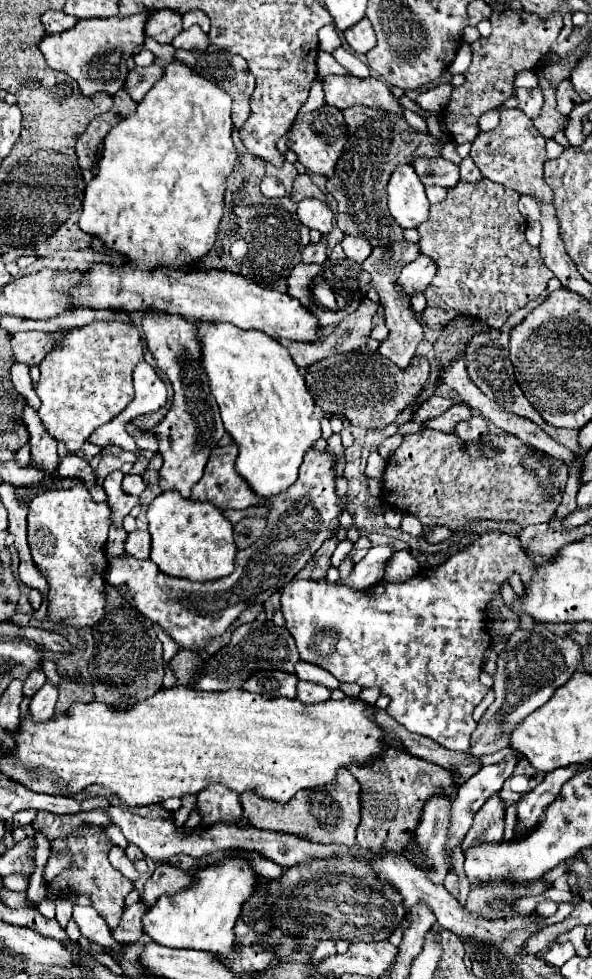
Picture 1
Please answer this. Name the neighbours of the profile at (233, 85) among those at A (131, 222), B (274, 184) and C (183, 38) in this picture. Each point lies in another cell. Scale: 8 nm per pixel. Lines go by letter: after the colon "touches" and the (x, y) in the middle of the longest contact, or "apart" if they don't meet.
A: touches (213, 83)
B: apart
C: touches (192, 50)

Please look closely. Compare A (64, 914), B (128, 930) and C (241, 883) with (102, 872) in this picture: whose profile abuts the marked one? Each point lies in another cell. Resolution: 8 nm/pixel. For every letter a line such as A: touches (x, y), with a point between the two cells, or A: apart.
A: touches (62, 898)
B: touches (120, 919)
C: apart

